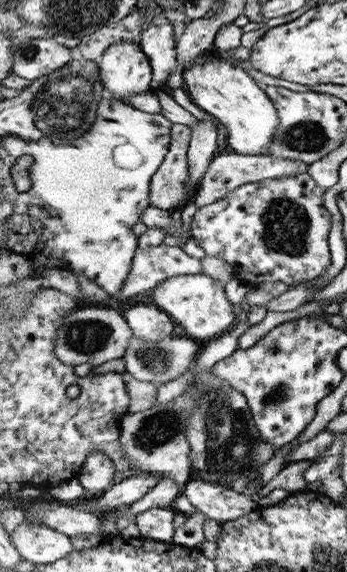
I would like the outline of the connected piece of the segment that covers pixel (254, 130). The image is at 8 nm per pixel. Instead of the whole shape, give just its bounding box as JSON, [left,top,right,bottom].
[184,62,281,155]

